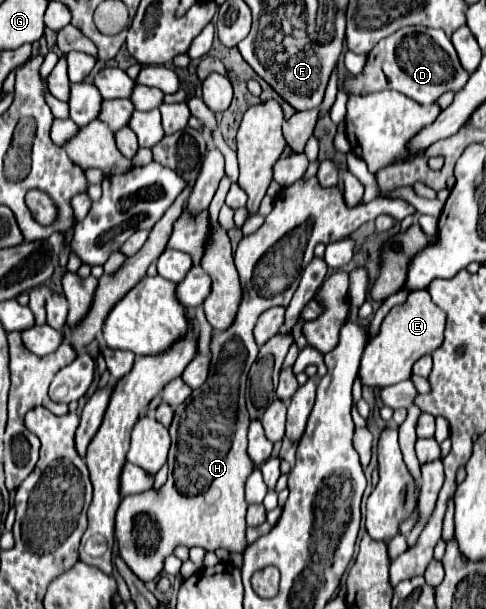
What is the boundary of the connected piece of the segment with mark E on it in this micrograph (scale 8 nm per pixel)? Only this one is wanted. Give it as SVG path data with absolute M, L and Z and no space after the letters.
M412 291L406 303L390 309L386 319L382 321L378 337L374 337L362 355L360 377L364 385L370 387L388 387L396 385L404 379L410 379L412 365L422 355L432 355L434 347L442 345L442 331L446 329L446 313L440 311L436 303L432 303L428 291Z

